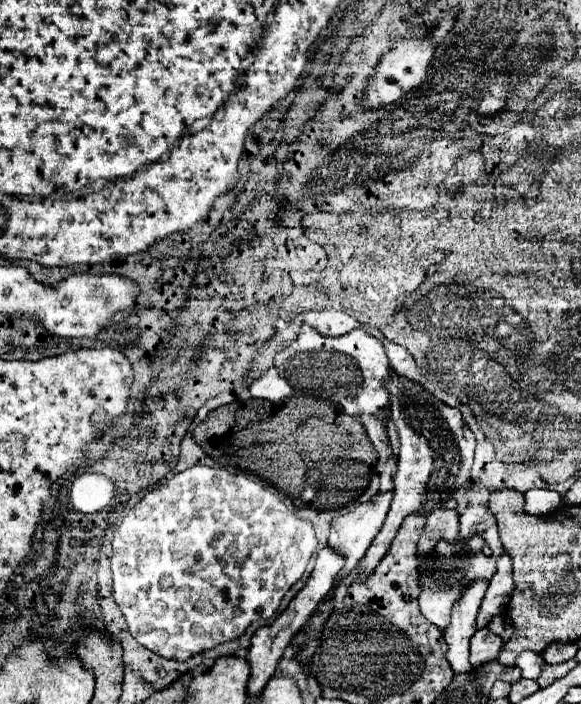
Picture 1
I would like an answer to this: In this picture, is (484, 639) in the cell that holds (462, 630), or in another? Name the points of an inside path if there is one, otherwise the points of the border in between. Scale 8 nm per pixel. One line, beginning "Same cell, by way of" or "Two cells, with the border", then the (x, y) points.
Two cells, with the border (474, 669), (473, 665), (470, 663), (469, 660), (469, 642), (471, 642), (471, 638), (476, 634), (476, 631), (479, 628)

